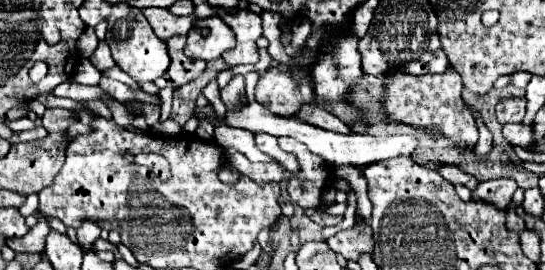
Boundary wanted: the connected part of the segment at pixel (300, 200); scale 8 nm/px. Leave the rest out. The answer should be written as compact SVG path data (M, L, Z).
M281 137L279 147L287 153L293 153L299 161L299 171L287 183L291 203L299 205L301 209L317 209L321 205L321 191L331 185L333 169L321 157L315 157L297 139Z

